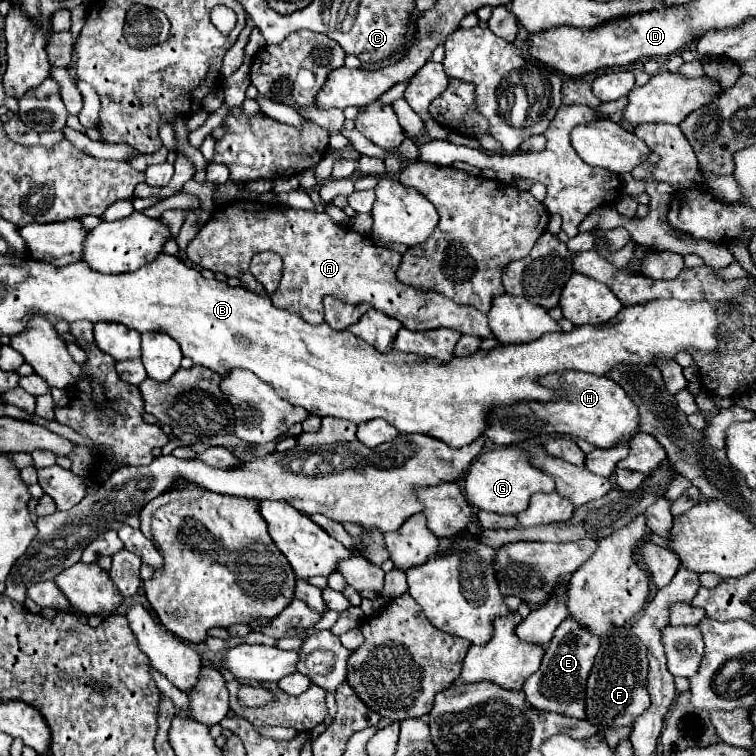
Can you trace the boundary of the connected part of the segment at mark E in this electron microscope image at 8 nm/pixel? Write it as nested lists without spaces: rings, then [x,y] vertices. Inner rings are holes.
[[[567,617],[553,633],[553,639],[547,645],[539,671],[525,681],[527,701],[541,711],[561,713],[573,719],[585,719],[585,683],[597,651],[599,639],[591,635],[583,625]]]

